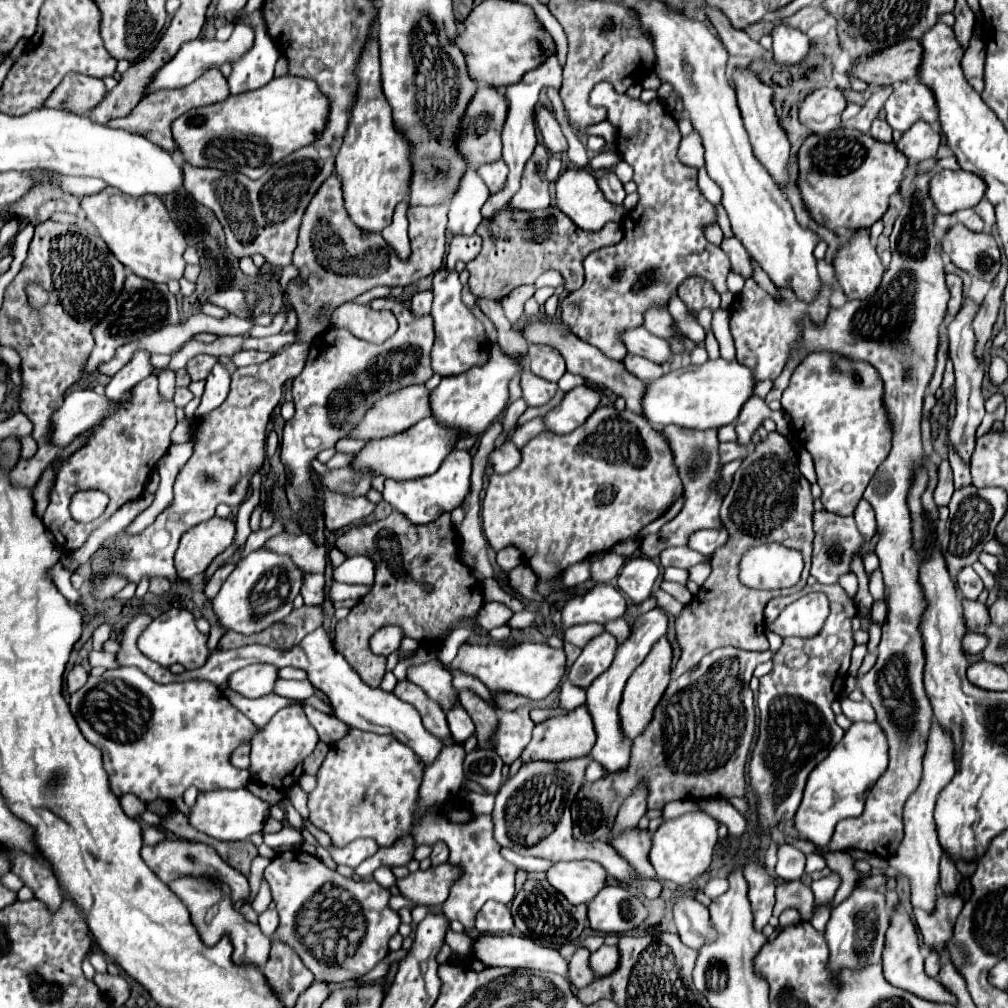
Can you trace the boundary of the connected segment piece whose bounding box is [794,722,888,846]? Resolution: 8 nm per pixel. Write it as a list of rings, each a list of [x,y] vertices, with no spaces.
[[[854,722],[840,744],[810,772],[804,798],[794,814],[794,828],[800,838],[816,846],[826,846],[834,828],[844,818],[860,816],[864,810],[864,792],[884,774],[888,766],[888,742],[884,730],[876,722]]]

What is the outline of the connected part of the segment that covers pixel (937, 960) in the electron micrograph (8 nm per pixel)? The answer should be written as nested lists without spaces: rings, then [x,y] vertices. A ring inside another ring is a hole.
[[[934,948],[930,950],[930,954],[926,956],[926,974],[936,978],[938,972],[940,972],[940,966],[942,966],[942,958],[938,952],[934,952]]]

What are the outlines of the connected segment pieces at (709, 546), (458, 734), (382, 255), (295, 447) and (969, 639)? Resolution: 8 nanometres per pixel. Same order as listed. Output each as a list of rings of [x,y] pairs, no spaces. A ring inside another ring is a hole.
[[[720,528],[720,530],[698,530],[690,536],[690,542],[688,546],[700,554],[706,554],[706,556],[712,556],[716,548],[724,546],[724,542],[728,540],[728,532],[726,528]]]
[[[462,706],[450,710],[446,718],[448,718],[448,724],[450,724],[452,736],[454,736],[458,742],[466,742],[466,740],[474,734],[474,724],[472,724],[468,712],[466,712]]]
[[[336,172],[334,176],[328,176],[304,212],[294,252],[294,264],[298,266],[300,276],[298,282],[290,282],[286,292],[298,314],[298,342],[312,342],[326,330],[332,310],[354,300],[362,292],[374,286],[408,286],[438,272],[446,252],[446,212],[446,204],[436,208],[408,208],[412,252],[408,260],[400,260],[380,234],[362,232],[362,228],[356,228],[356,224],[348,220],[340,176],[336,176]],[[320,304],[328,304],[328,308],[320,312]]]
[[[378,298],[371,302],[375,310],[390,310],[398,320],[398,330],[384,344],[370,344],[358,340],[348,330],[326,330],[310,346],[308,362],[298,378],[292,382],[292,396],[296,414],[284,426],[282,460],[292,472],[292,482],[286,486],[288,502],[296,514],[302,506],[314,506],[316,486],[310,474],[310,462],[318,452],[332,448],[344,438],[366,414],[370,404],[388,392],[412,384],[424,384],[434,372],[430,368],[430,348],[434,342],[432,318],[412,318],[410,310],[394,298]]]
[[[966,632],[964,640],[962,640],[962,648],[964,648],[964,654],[972,654],[976,656],[984,646],[988,644],[986,636],[982,634],[976,634],[976,632]]]

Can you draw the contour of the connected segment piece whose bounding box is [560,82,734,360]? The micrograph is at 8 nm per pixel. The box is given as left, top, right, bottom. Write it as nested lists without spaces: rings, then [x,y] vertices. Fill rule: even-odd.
[[[608,82],[596,84],[590,92],[590,102],[608,108],[608,120],[618,126],[620,136],[616,148],[634,168],[640,200],[634,212],[622,222],[624,238],[614,246],[600,248],[586,256],[586,280],[582,288],[570,292],[562,300],[560,308],[562,322],[572,334],[600,348],[606,356],[622,360],[628,354],[620,340],[622,332],[642,326],[648,308],[668,308],[670,298],[678,294],[678,286],[684,280],[692,276],[708,280],[720,294],[724,310],[730,308],[734,294],[728,292],[726,286],[726,276],[730,272],[728,256],[704,236],[704,228],[716,222],[716,208],[704,200],[698,190],[698,168],[678,160],[680,130],[676,120],[664,110],[660,100],[648,104],[630,100],[626,94],[614,92]]]

